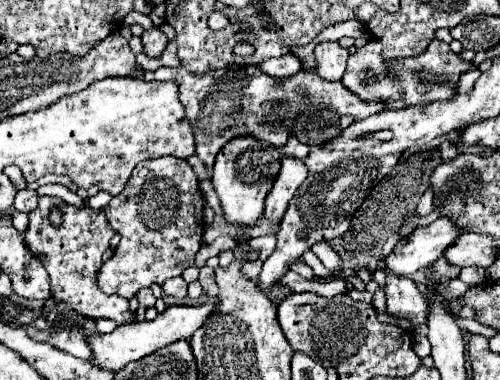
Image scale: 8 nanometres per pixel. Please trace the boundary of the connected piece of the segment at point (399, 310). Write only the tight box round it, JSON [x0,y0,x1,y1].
[385,274,429,326]

